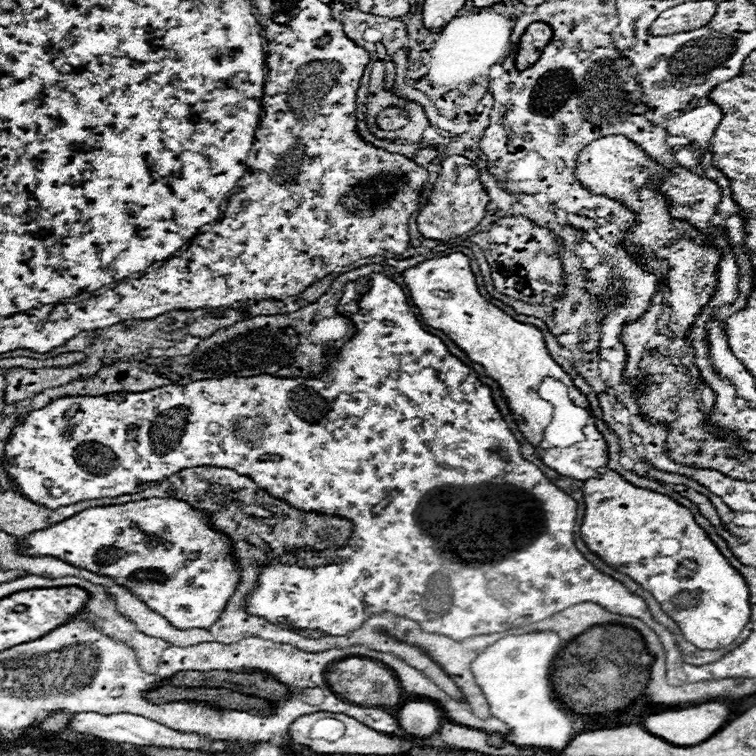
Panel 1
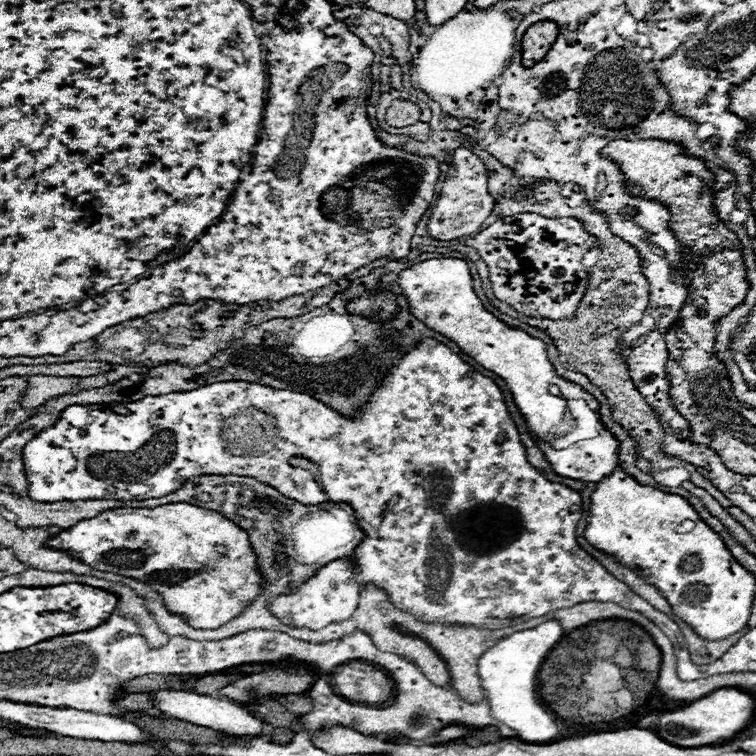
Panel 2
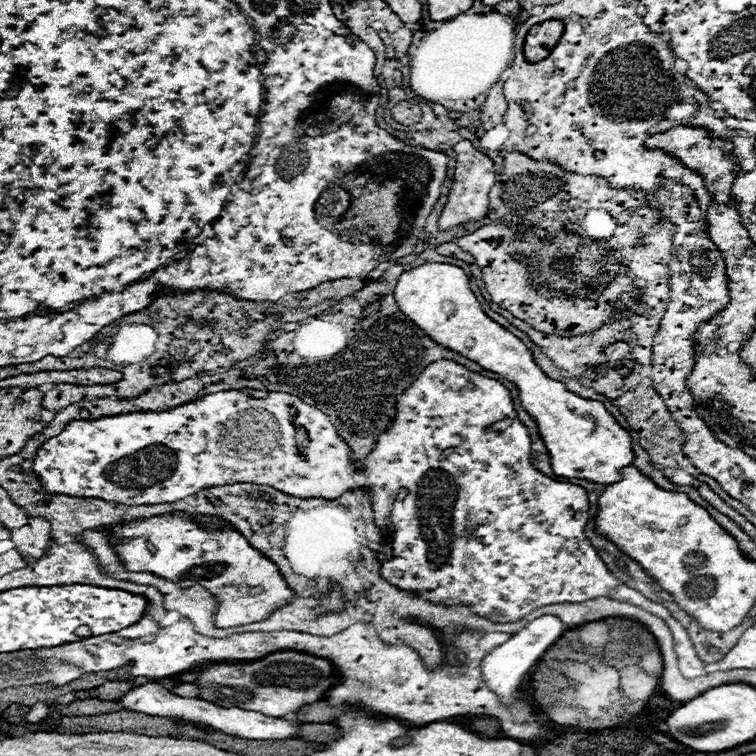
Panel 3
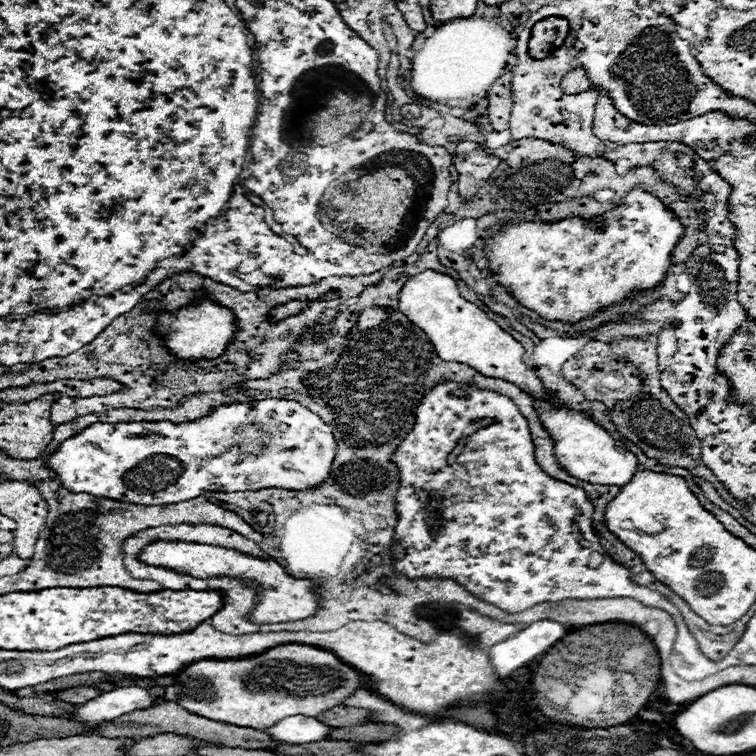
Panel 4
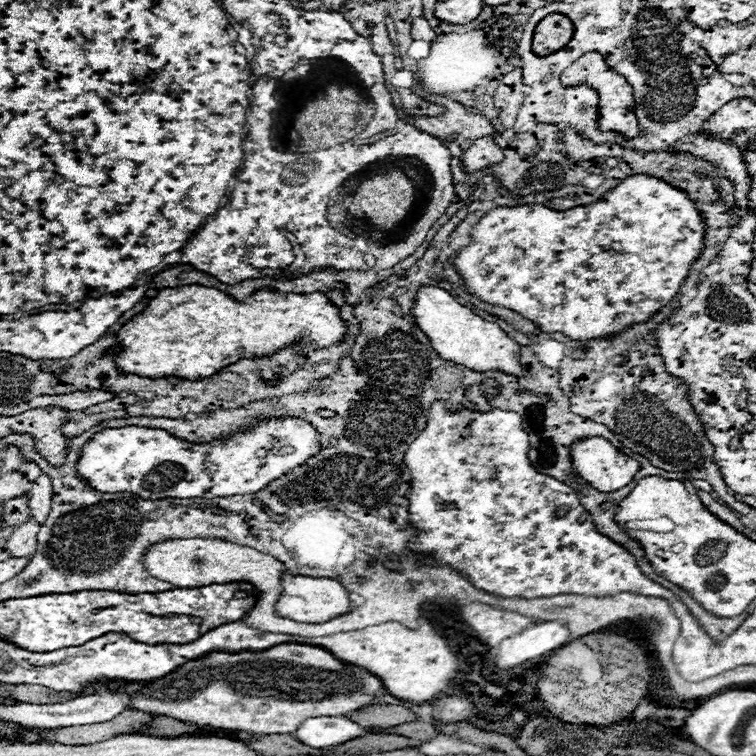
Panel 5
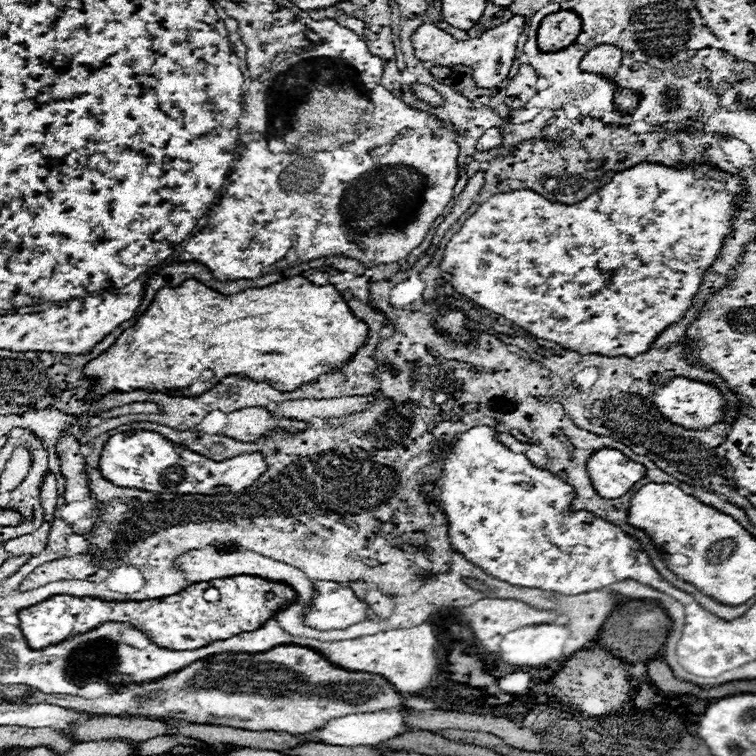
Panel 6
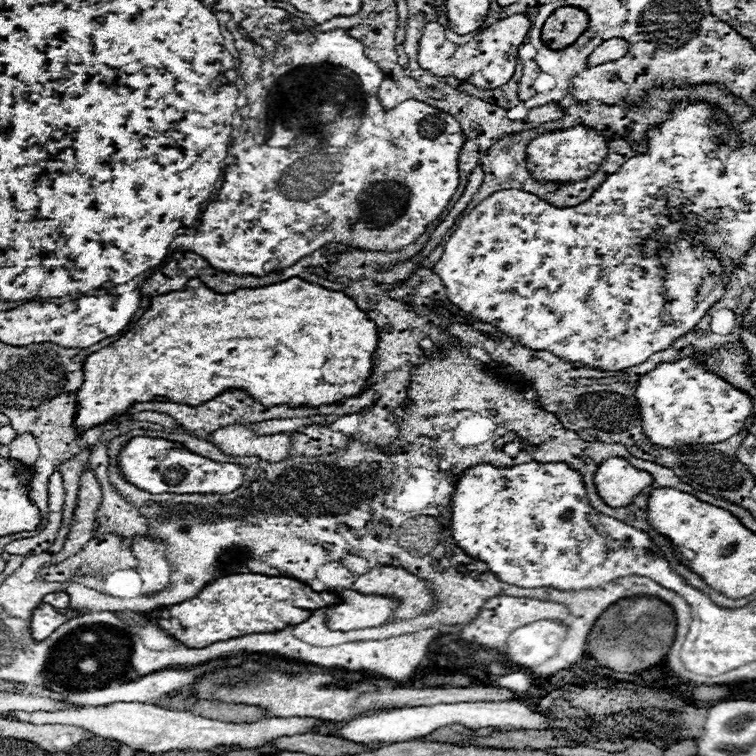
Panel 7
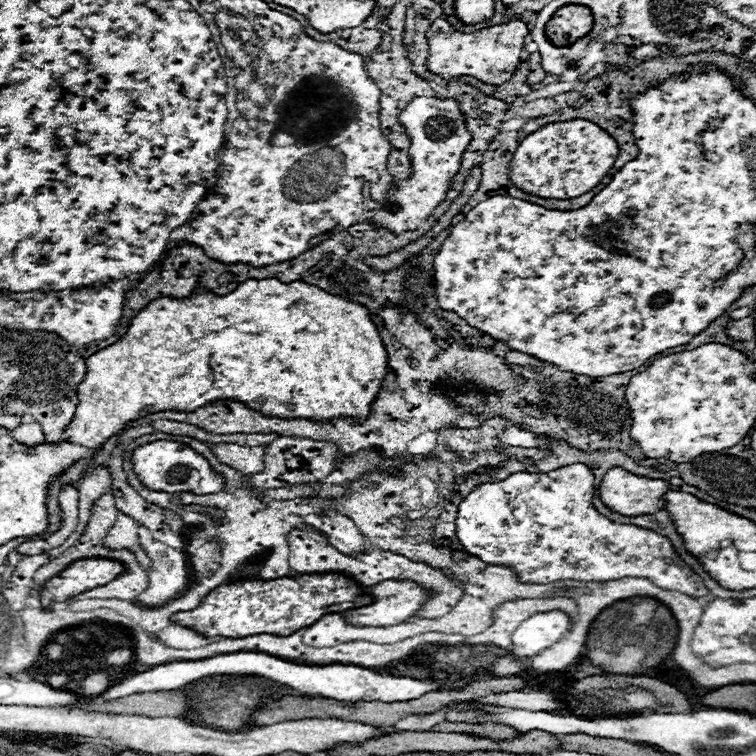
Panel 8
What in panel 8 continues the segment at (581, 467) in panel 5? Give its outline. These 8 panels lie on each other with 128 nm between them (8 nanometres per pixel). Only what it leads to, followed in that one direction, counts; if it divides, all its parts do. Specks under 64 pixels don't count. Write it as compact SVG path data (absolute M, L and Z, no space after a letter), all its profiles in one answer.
M612 468L600 484L600 500L622 516L646 516L666 508L662 496L670 490L666 480L650 480L622 468Z

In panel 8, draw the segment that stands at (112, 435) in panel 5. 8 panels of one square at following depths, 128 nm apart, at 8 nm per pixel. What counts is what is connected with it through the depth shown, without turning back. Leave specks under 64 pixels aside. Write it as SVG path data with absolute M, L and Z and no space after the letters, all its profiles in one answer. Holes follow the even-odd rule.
M170 440L150 442L150 444L134 450L132 462L134 462L134 470L140 478L140 482L146 488L156 490L156 492L212 494L212 492L220 492L224 486L224 480L216 472L212 472L208 460L182 442L170 442ZM174 466L184 466L184 468L174 468Z

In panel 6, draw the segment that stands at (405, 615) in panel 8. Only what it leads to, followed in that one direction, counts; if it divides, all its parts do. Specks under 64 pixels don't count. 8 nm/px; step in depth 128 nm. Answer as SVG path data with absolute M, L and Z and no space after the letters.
M314 582L316 596L306 616L306 624L318 630L338 630L368 618L370 606L360 600L348 586L338 582Z

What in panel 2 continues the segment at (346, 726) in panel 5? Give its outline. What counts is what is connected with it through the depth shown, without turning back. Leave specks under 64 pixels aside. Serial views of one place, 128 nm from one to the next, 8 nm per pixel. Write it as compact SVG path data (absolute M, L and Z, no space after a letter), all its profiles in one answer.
M156 690L156 692L152 692L152 704L170 718L186 720L190 724L212 728L212 730L218 730L224 734L256 736L256 734L262 734L262 730L264 730L264 720L256 718L246 708L236 706L222 698L212 698L212 696L204 696L204 694L196 694L196 692L186 692L186 690Z

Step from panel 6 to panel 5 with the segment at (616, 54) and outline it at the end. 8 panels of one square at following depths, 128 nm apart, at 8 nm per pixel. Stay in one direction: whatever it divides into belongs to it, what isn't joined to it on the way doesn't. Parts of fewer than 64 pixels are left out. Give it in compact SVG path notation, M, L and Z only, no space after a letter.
M588 52L584 56L580 56L570 68L566 68L562 72L562 82L566 82L566 86L574 86L578 82L590 82L590 86L594 86L598 90L600 96L600 106L602 106L602 118L600 118L600 130L616 130L622 136L638 136L638 122L636 122L636 114L634 114L634 90L632 86L626 82L624 76L620 76L618 72L614 72L602 54L598 52Z

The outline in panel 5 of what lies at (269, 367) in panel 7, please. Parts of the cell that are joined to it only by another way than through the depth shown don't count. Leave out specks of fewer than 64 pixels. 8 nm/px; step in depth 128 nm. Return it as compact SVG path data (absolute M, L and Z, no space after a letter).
M198 284L164 288L148 302L148 308L134 316L116 336L116 346L108 352L114 354L116 368L122 374L136 374L142 378L164 378L176 376L182 380L198 380L216 374L228 364L236 364L240 358L272 356L274 352L288 348L290 344L300 346L300 354L308 358L312 350L328 348L344 340L348 328L340 318L340 308L324 292L294 294L276 292L272 288L262 288L244 300L236 300L216 288L206 288Z

